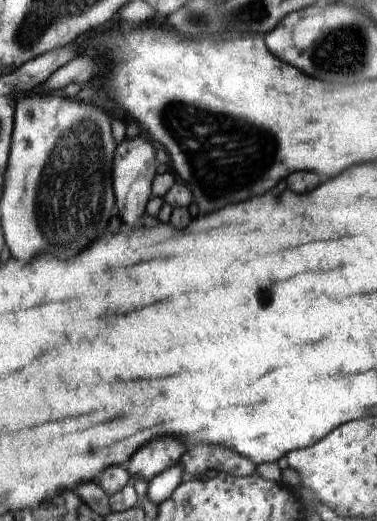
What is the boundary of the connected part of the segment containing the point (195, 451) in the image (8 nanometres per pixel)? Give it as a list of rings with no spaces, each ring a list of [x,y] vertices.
[[[196,444],[192,450],[186,450],[178,466],[182,466],[182,472],[190,478],[198,478],[206,470],[220,470],[220,472],[228,472],[244,478],[256,470],[256,466],[250,460],[234,452],[228,452],[224,448],[206,446],[206,444],[204,446]]]

